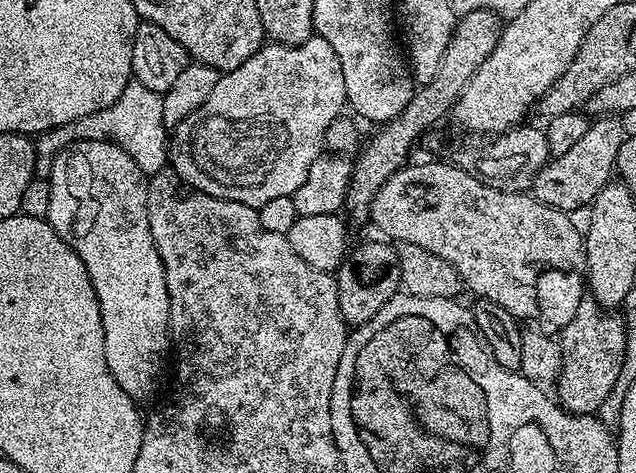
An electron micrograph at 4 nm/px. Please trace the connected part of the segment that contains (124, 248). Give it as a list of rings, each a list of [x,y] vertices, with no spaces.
[[[86,140],[85,142],[75,142],[74,145],[66,147],[60,151],[50,163],[50,212],[47,216],[47,221],[54,228],[54,232],[58,232],[58,236],[64,243],[73,250],[76,255],[82,260],[82,264],[86,264],[86,272],[90,276],[90,282],[94,284],[94,292],[98,296],[98,304],[100,305],[100,315],[102,316],[102,328],[104,329],[104,351],[106,352],[106,364],[110,368],[110,372],[114,376],[114,380],[118,380],[118,384],[132,397],[132,401],[137,404],[145,404],[156,394],[156,389],[160,386],[160,377],[164,374],[164,361],[169,361],[170,358],[170,300],[166,292],[166,272],[162,264],[162,256],[158,256],[158,248],[154,244],[154,236],[150,232],[150,216],[148,215],[148,179],[149,175],[142,172],[142,168],[138,168],[138,164],[134,164],[134,160],[130,160],[130,156],[122,148],[118,148],[112,142],[103,142],[102,140]]]

